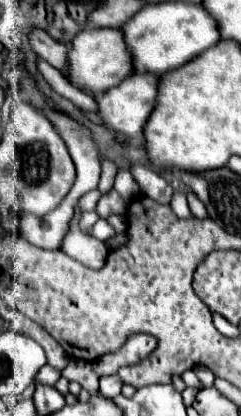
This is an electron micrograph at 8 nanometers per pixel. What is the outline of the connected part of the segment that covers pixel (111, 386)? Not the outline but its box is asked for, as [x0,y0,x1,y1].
[101,374,123,398]

